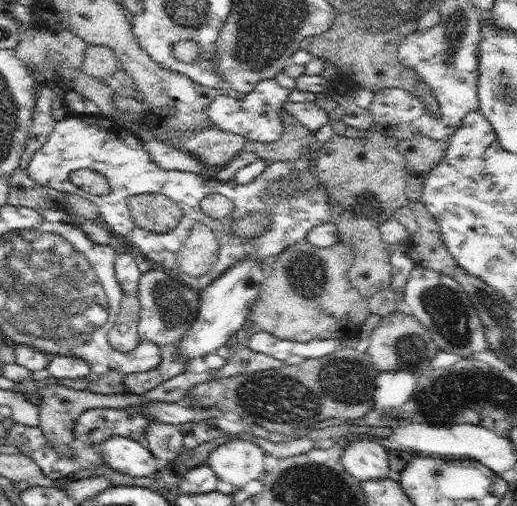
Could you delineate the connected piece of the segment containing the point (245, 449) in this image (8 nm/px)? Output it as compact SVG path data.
M232 440L210 452L208 465L219 481L232 484L235 490L242 489L263 473L266 451L246 440Z

